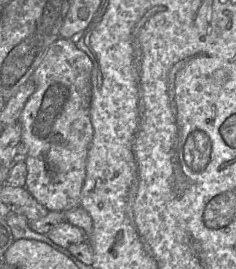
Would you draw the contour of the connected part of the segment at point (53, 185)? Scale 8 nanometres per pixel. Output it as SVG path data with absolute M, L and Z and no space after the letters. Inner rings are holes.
M60 37L48 48L32 75L36 89L27 100L19 119L21 142L27 147L25 186L33 198L48 211L66 212L80 207L81 191L86 177L87 157L94 135L90 113L92 70L92 60L76 46L75 39Z

